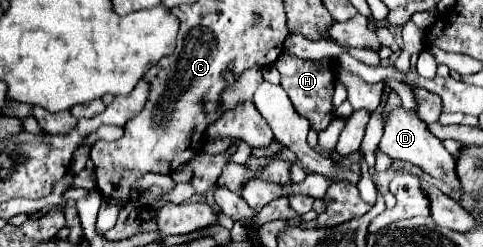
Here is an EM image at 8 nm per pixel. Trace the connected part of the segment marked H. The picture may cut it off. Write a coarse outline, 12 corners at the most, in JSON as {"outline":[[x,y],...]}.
{"outline":[[283,53],[281,87],[311,129],[333,119],[329,59]]}

